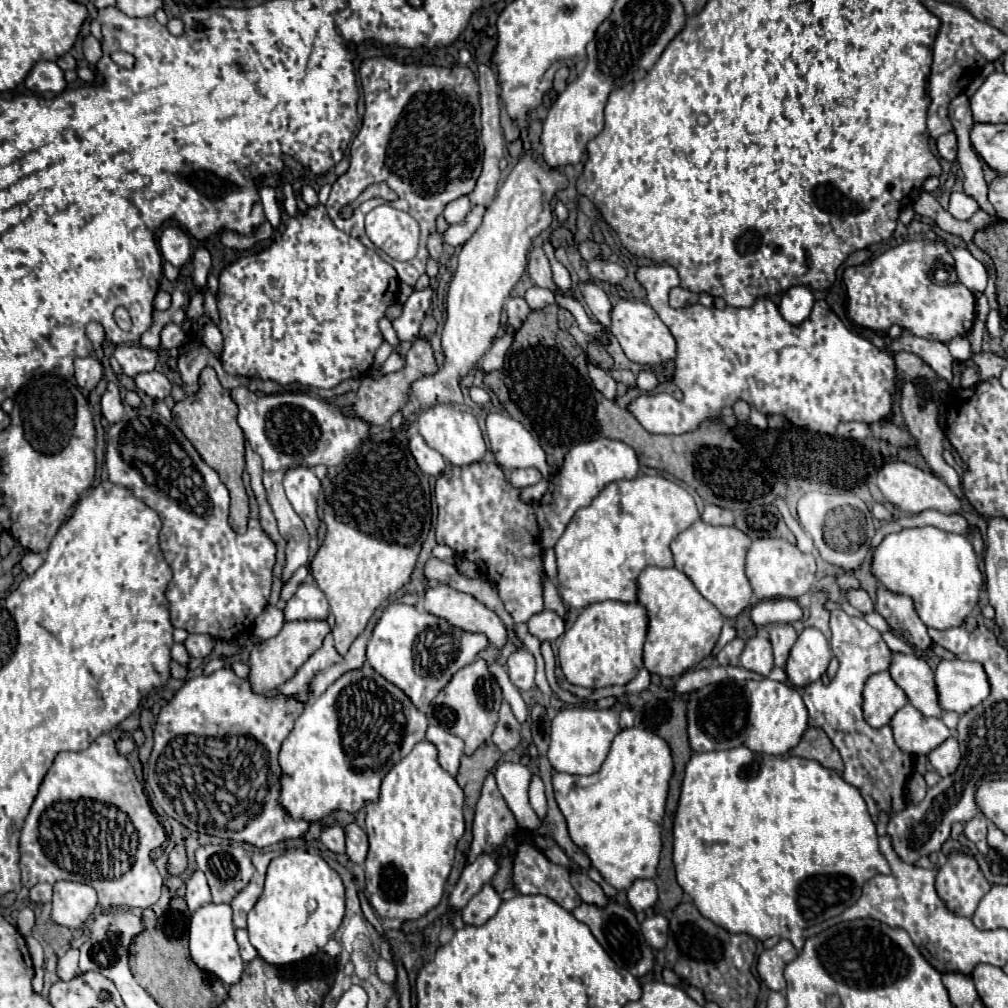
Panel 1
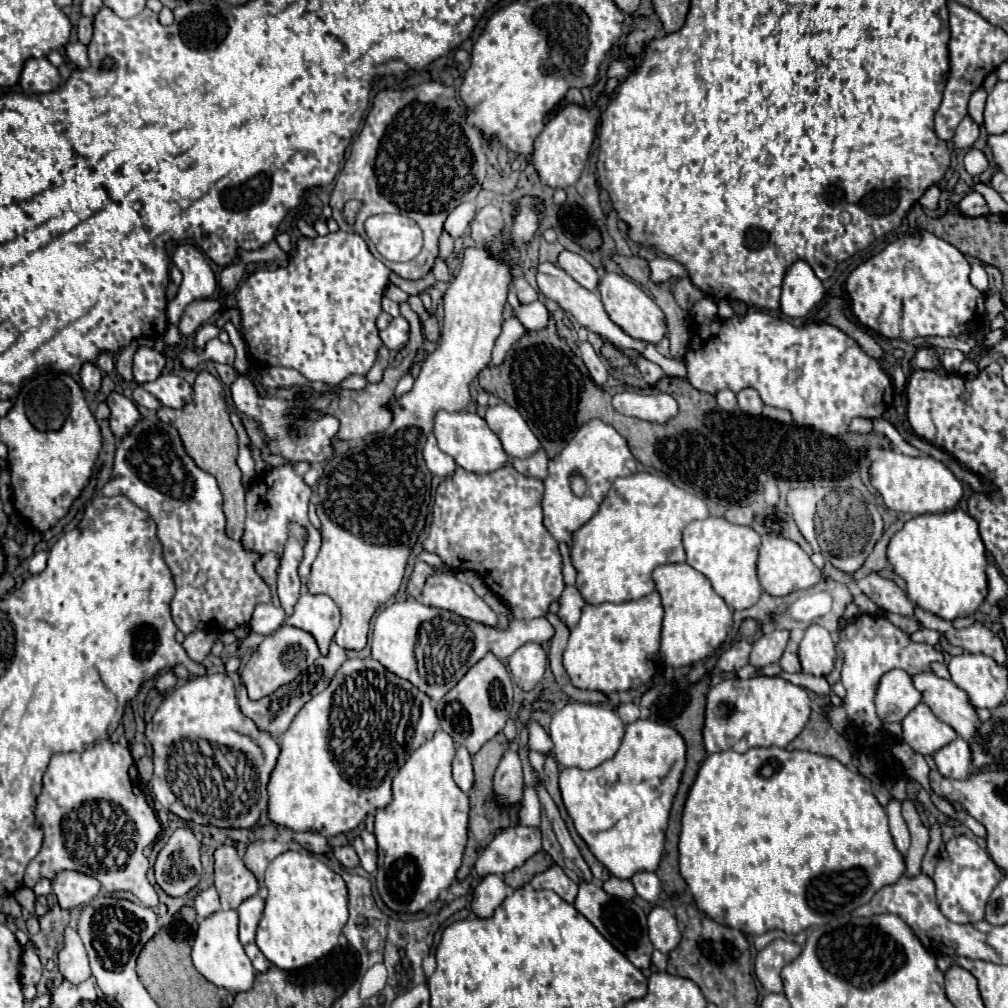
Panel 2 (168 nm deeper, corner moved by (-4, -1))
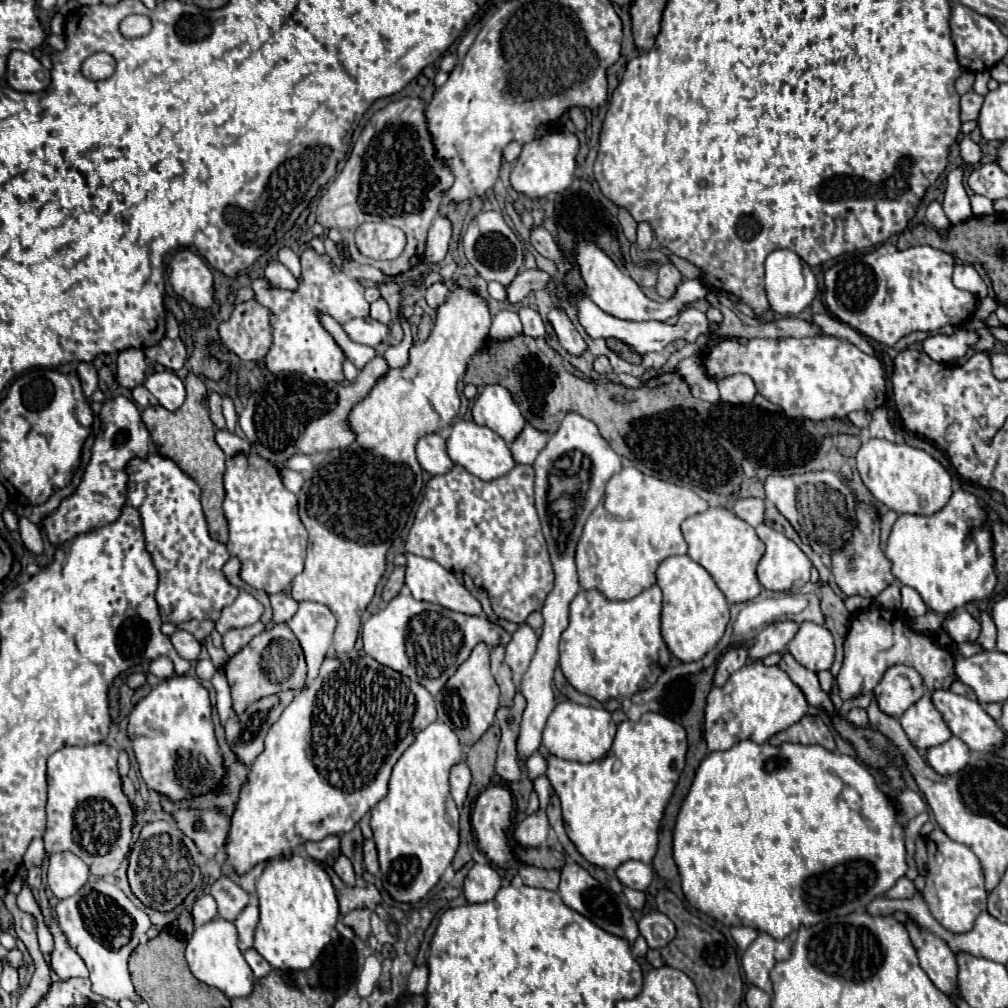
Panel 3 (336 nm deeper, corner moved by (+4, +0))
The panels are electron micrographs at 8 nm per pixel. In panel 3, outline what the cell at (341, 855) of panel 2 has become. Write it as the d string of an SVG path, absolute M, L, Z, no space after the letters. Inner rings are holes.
M339 855L339 857L337 857L333 869L335 869L335 873L337 873L347 885L355 885L355 873L353 873L351 861L349 861L345 855Z

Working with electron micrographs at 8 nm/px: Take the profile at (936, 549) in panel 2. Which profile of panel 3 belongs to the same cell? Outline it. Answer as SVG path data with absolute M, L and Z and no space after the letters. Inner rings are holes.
M955 491L949 503L925 517L925 515L899 515L895 521L885 557L893 563L893 575L907 587L913 587L923 603L939 613L947 615L971 601L983 601L993 593L997 583L991 555L991 531L983 523L973 527L971 519L983 513L975 495L967 491Z

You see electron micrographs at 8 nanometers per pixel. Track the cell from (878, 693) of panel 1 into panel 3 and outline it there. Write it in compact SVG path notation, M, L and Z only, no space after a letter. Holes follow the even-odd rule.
M893 665L885 671L883 679L879 681L873 693L879 709L899 719L909 705L923 697L925 687L921 675L913 671L913 667Z

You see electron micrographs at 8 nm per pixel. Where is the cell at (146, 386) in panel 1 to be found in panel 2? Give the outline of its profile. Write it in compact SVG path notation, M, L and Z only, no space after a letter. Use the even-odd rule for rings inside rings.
M163 374L157 380L143 384L143 388L155 398L159 398L163 406L169 408L183 408L189 400L193 400L191 386L181 376L173 374Z

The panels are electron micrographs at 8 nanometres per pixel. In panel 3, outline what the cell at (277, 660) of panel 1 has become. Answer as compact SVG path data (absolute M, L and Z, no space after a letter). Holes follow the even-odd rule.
M279 623L267 627L263 633L253 637L247 647L243 647L237 655L233 655L225 665L225 675L231 685L233 709L235 713L241 713L245 711L245 707L249 707L249 703L261 697L273 695L289 687L301 687L305 683L307 665L297 637L285 623Z

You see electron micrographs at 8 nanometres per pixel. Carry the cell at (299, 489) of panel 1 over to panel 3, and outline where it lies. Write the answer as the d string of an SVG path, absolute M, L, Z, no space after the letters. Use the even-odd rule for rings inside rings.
M249 453L249 455L235 455L227 459L227 471L225 471L225 517L229 521L229 541L227 549L231 555L239 557L243 567L241 567L241 579L247 581L249 585L271 593L285 591L291 581L303 571L303 561L305 561L305 549L307 549L307 529L299 519L297 513L297 497L285 489L281 481L281 473L265 459Z

